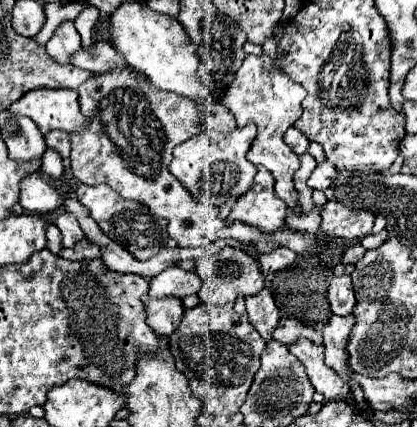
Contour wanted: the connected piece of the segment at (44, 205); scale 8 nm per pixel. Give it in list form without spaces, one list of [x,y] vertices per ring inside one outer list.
[[[33,173],[21,181],[19,205],[27,213],[51,213],[61,205],[61,195],[65,191],[65,185],[51,185],[39,173]]]

